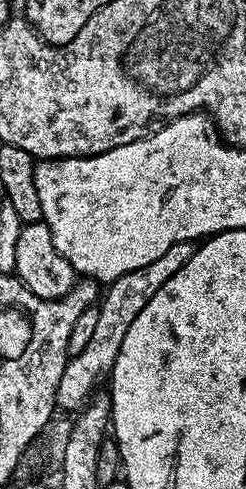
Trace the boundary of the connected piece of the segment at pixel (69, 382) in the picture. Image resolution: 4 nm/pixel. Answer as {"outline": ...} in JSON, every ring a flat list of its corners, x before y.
{"outline":[[194,243,172,245,172,249,168,249,160,257,156,257,156,261,152,261,152,265,144,265,144,269,124,273,124,277,120,277,115,283,111,283,105,288,104,294,97,304,100,317,96,321,96,329,92,333,92,338,88,340,88,345,84,345,84,349,80,349,80,353,67,358,64,377,60,377,60,389,56,389,56,404,61,410,63,407,66,411,77,413,90,402,90,396,99,390,101,383,98,382,101,379,103,382,114,368,116,353,120,353,120,345,128,334,132,321,136,321,140,309,144,309,144,305,148,305,148,301,156,293,156,289,160,289,160,285,164,285,164,281,168,281,168,277,172,277,172,273,180,273,180,269,184,269,188,257,192,257,194,248]]}

